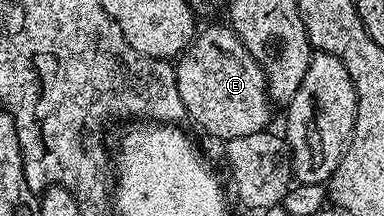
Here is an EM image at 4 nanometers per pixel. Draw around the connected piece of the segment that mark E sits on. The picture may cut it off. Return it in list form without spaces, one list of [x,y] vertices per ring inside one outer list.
[[[231,25],[208,26],[175,59],[178,96],[182,96],[185,115],[193,118],[212,138],[227,140],[268,130],[273,103],[268,96],[264,70],[250,56]]]

